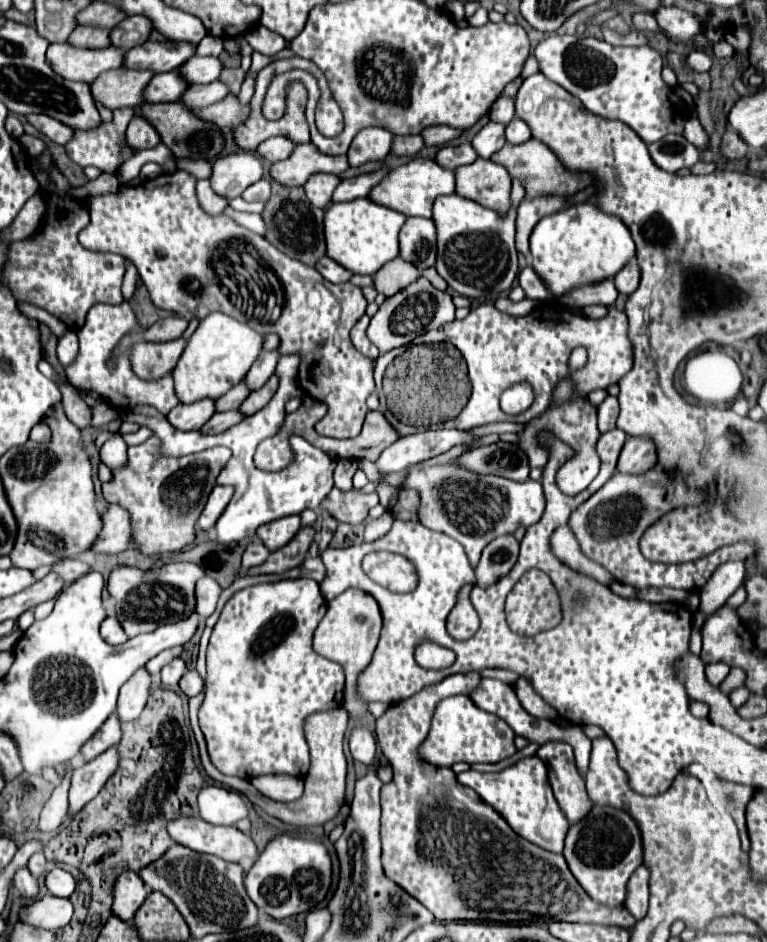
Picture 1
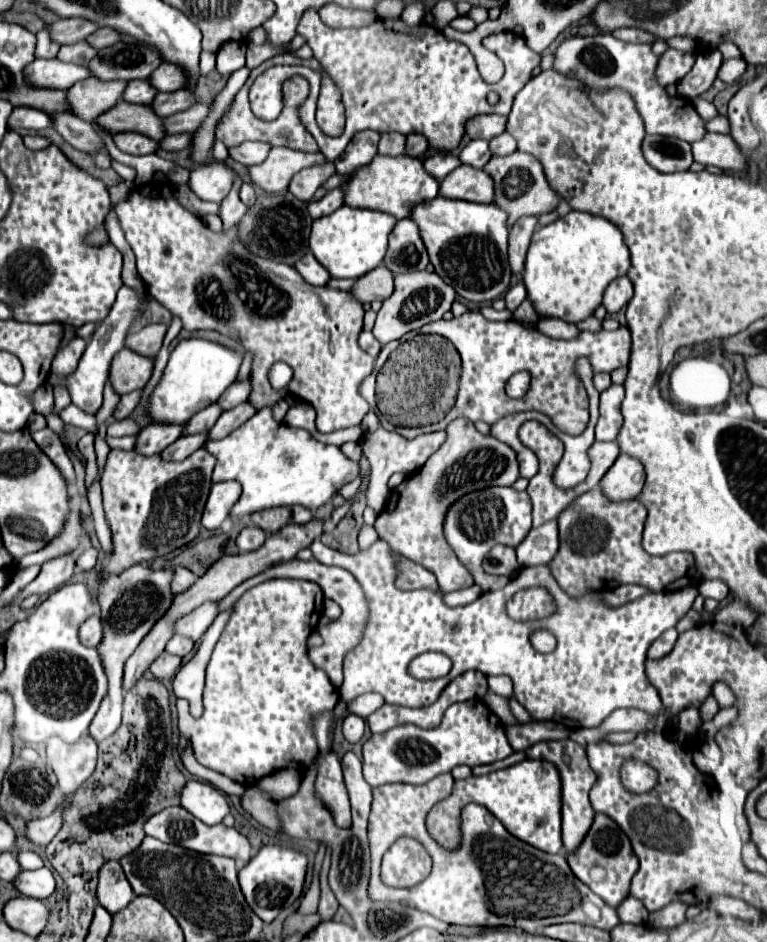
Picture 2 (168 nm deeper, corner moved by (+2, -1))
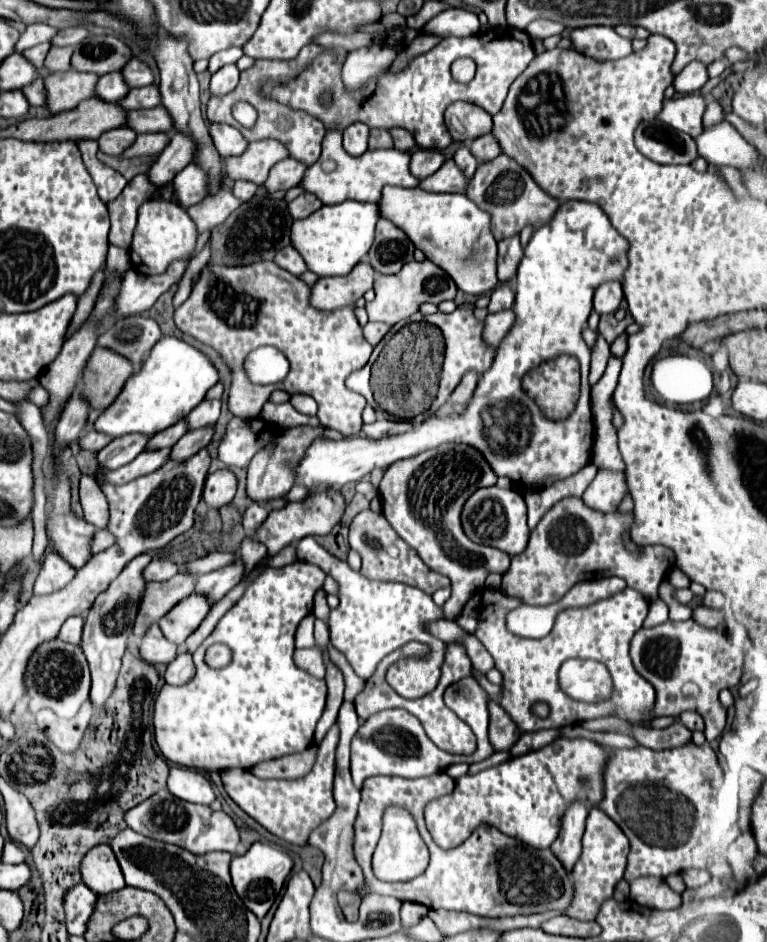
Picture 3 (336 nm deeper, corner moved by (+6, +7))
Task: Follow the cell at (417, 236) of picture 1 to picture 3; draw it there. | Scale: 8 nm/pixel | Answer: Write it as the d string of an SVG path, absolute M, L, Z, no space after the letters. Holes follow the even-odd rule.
M382 218L376 226L376 240L370 248L370 264L380 274L396 274L400 268L414 260L414 244L394 222Z

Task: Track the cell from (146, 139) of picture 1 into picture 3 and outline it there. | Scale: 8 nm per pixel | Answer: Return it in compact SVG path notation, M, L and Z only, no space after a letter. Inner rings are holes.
M116 128L116 130L108 130L98 138L100 150L112 156L120 156L126 148L130 148L136 140L136 132L132 128Z

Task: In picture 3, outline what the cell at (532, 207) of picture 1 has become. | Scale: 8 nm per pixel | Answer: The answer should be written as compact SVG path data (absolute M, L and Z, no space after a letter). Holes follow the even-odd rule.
M512 236L498 242L498 280L508 282L516 276L518 264L522 260L520 236Z

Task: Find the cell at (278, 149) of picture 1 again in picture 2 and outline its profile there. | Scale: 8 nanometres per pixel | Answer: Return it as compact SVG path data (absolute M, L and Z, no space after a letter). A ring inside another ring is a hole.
M244 142L238 144L236 148L228 148L230 158L244 164L244 166L252 166L252 164L260 164L266 160L268 152L270 152L270 144L264 142Z

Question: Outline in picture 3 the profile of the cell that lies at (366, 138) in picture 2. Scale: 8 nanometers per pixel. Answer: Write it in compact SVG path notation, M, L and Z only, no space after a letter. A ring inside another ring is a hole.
M356 122L344 130L344 150L350 156L362 156L368 150L368 134L370 128L362 122Z

